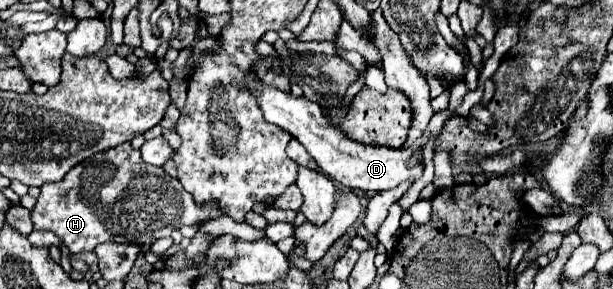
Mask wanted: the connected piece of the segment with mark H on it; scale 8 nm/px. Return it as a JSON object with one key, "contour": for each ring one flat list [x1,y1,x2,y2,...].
{"contour":[[119,144,83,160,63,182,47,182,31,210,35,230,53,232,69,252,93,252,103,242,135,242,139,246,169,236,179,226,193,226,221,216,215,204,197,206,177,178,141,160,131,144]]}

